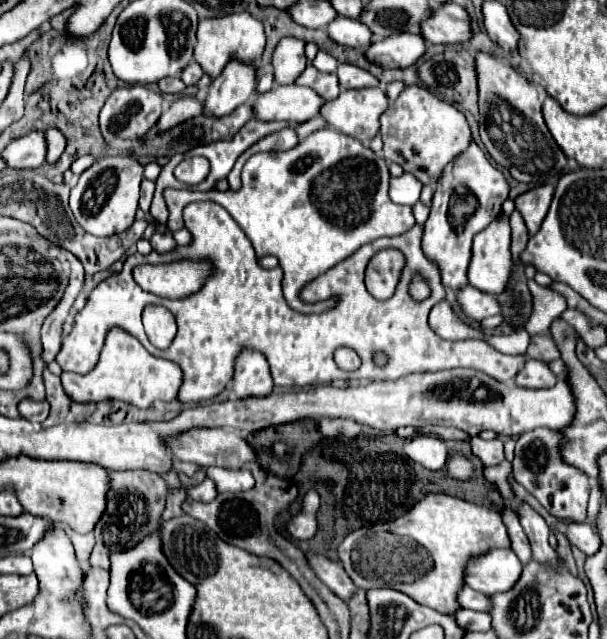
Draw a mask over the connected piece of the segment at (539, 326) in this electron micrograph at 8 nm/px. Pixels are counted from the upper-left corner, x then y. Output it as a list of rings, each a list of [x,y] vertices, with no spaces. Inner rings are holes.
[[[533,279],[527,281],[531,293],[533,293],[533,313],[525,325],[525,329],[531,335],[549,335],[549,327],[553,319],[557,319],[567,307],[565,299],[561,299],[559,293],[553,293],[547,287],[537,285]]]

